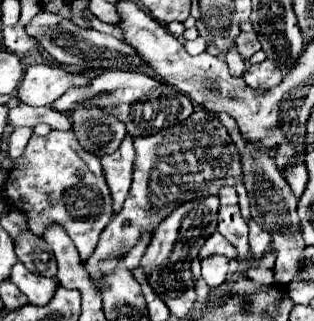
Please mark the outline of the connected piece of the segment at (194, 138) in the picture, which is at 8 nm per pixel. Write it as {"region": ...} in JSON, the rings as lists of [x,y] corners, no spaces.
{"region":[[[195,111],[189,119],[171,129],[149,137],[135,137],[133,141],[137,159],[129,197],[125,199],[121,211],[115,213],[109,225],[101,231],[99,245],[85,261],[85,271],[89,271],[97,287],[101,285],[105,271],[113,271],[117,263],[133,249],[133,245],[141,239],[141,233],[155,231],[155,227],[159,227],[159,223],[179,205],[203,195],[217,195],[223,185],[235,187],[237,183],[243,183],[239,151],[219,117],[209,111]]]}

